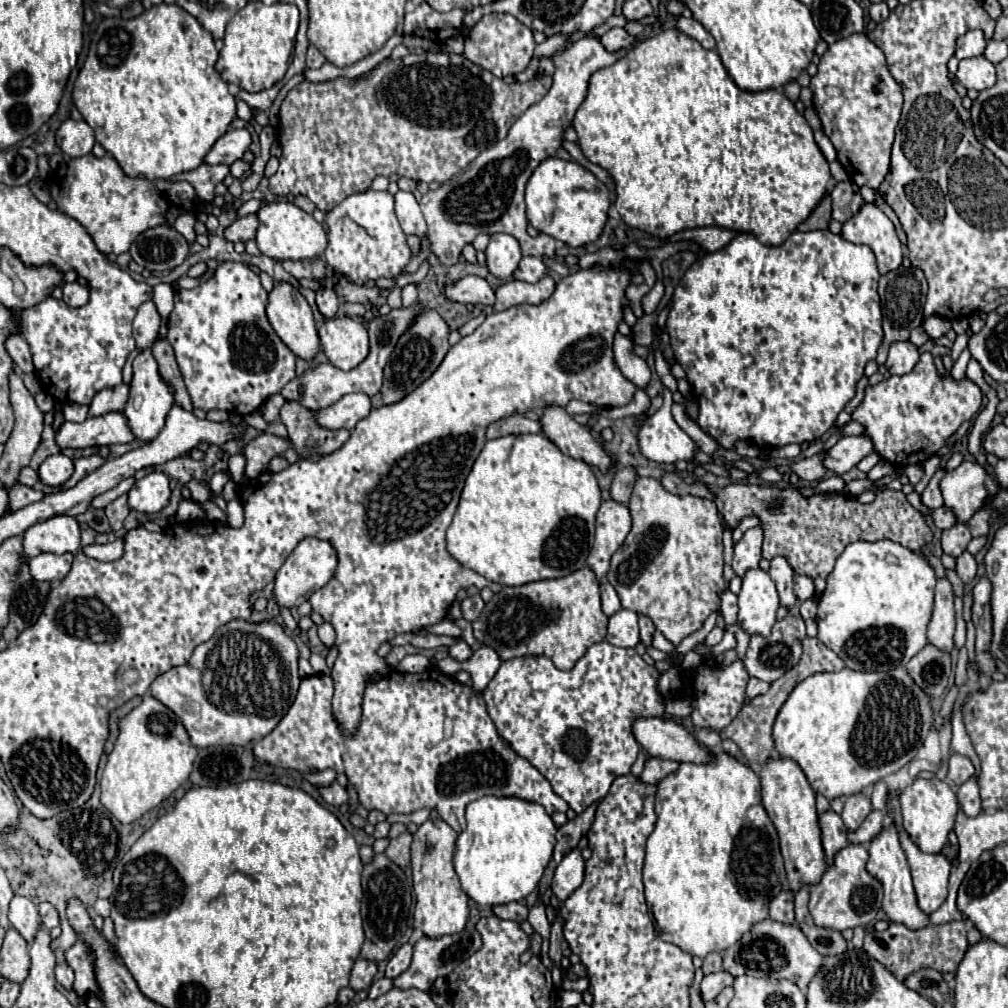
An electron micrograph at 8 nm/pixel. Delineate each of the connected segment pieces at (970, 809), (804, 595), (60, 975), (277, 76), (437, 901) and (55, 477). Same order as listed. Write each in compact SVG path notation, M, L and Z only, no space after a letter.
M971 777L969 781L965 781L959 791L957 791L957 799L961 809L965 811L965 815L975 817L981 813L981 799L979 799L979 783L975 777Z
M795 575L795 595L799 601L807 601L811 599L815 593L815 587L813 587L813 579L809 577L803 577L803 575Z
M65 963L55 967L55 975L57 975L57 983L61 983L67 991L73 991L73 971Z
M249 1L231 21L225 31L225 45L219 51L215 69L227 83L235 83L245 91L263 91L273 87L289 69L295 35L299 27L299 9L289 3L263 5L261 1Z
M427 819L417 833L413 835L411 845L411 867L413 867L413 889L415 889L415 927L421 929L427 937L453 935L465 929L469 917L469 897L461 889L459 877L453 869L453 849L457 833L441 819Z
M63 453L47 457L39 467L39 479L49 487L63 485L71 475L73 475L73 461Z

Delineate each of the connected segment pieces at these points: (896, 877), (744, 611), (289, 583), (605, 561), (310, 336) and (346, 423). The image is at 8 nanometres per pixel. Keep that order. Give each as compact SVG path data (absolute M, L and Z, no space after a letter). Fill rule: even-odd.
M885 825L881 829L881 833L869 843L869 861L867 861L867 871L871 875L875 875L881 883L883 883L883 909L887 913L887 917L895 923L903 923L911 929L921 929L929 923L929 917L919 909L917 899L915 899L915 891L913 891L913 883L911 883L911 873L909 873L909 863L905 859L905 851L901 847L899 835L897 835L897 827Z
M761 567L749 569L743 575L743 587L739 593L739 617L737 623L749 633L769 635L775 623L779 607L777 589L773 579Z
M305 537L299 541L299 545L291 551L291 555L281 565L277 579L275 579L275 597L281 607L299 607L303 601L307 601L315 591L325 587L329 579L333 579L337 569L337 551L329 541L317 539L317 537Z
M613 499L603 501L601 509L597 513L595 545L587 557L587 563L595 571L597 579L607 575L611 555L619 549L619 545L623 545L629 531L631 531L629 507L613 501Z
M275 281L273 291L269 293L269 303L267 303L267 317L271 327L275 329L275 333L281 337L281 341L297 355L303 359L313 359L319 351L319 335L317 335L317 327L315 327L315 319L313 319L313 311L307 303L307 299L287 281Z
M365 393L343 395L337 403L315 411L315 423L329 431L347 429L351 431L357 421L365 419L371 411L371 399Z

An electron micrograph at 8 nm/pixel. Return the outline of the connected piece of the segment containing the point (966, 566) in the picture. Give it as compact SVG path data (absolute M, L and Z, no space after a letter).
M965 551L961 557L957 557L957 567L955 567L957 575L961 577L963 583L973 583L975 575L977 575L977 563L975 563L975 557Z

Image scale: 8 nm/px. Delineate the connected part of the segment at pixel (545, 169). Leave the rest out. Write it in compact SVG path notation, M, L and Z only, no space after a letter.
M559 157L545 159L527 181L525 201L527 201L527 219L529 223L545 235L567 243L569 247L581 247L593 243L605 223L607 211L611 207L611 195L607 187L589 185L589 181L597 181L589 171L585 171L575 161L563 161Z

